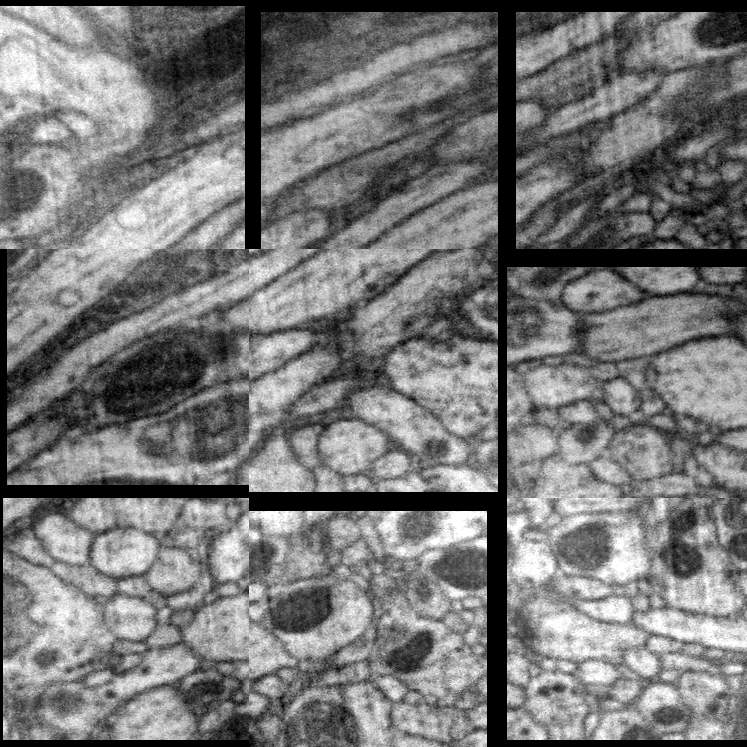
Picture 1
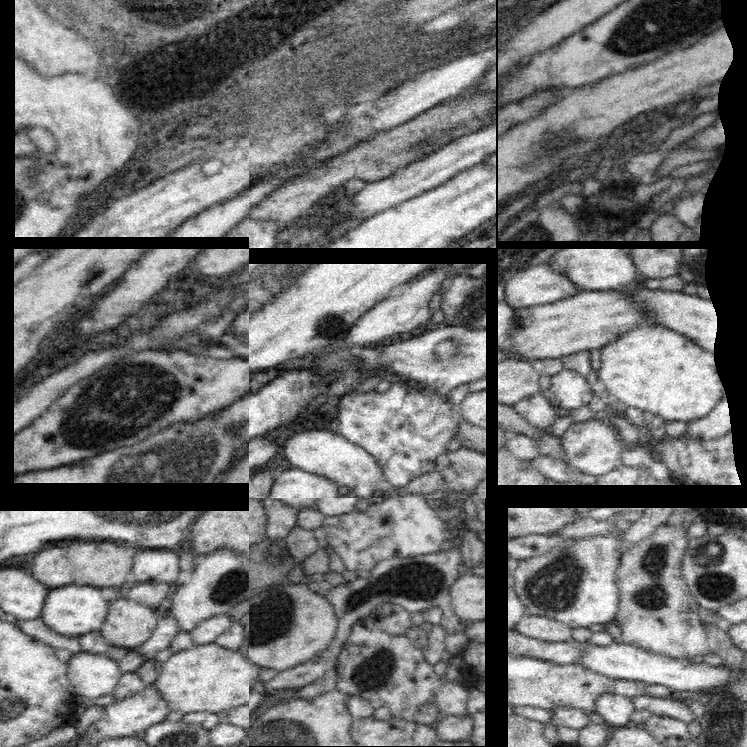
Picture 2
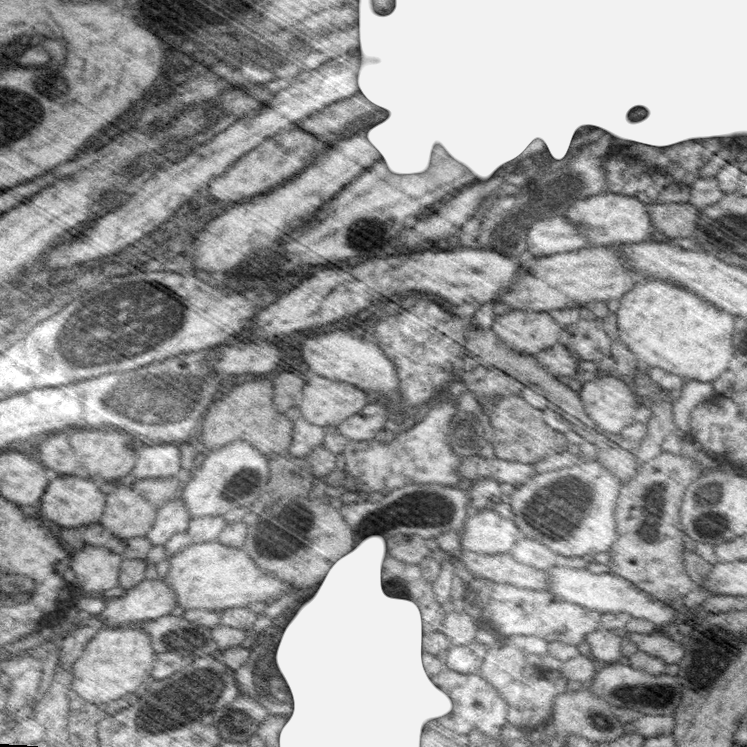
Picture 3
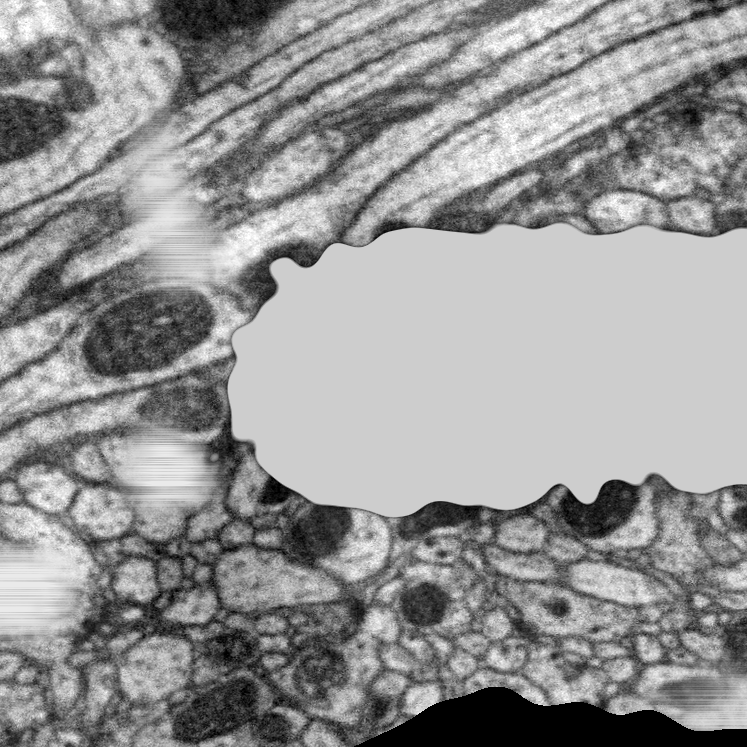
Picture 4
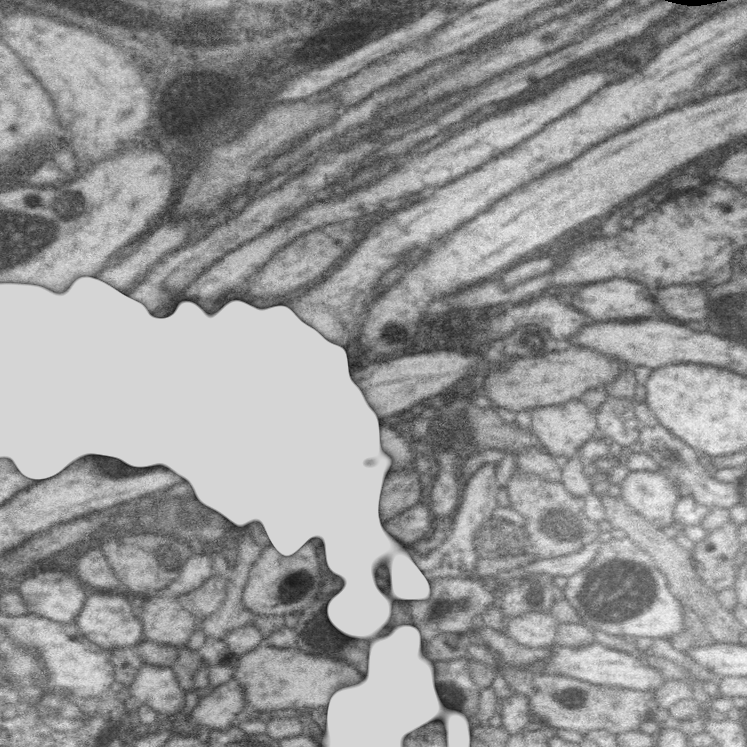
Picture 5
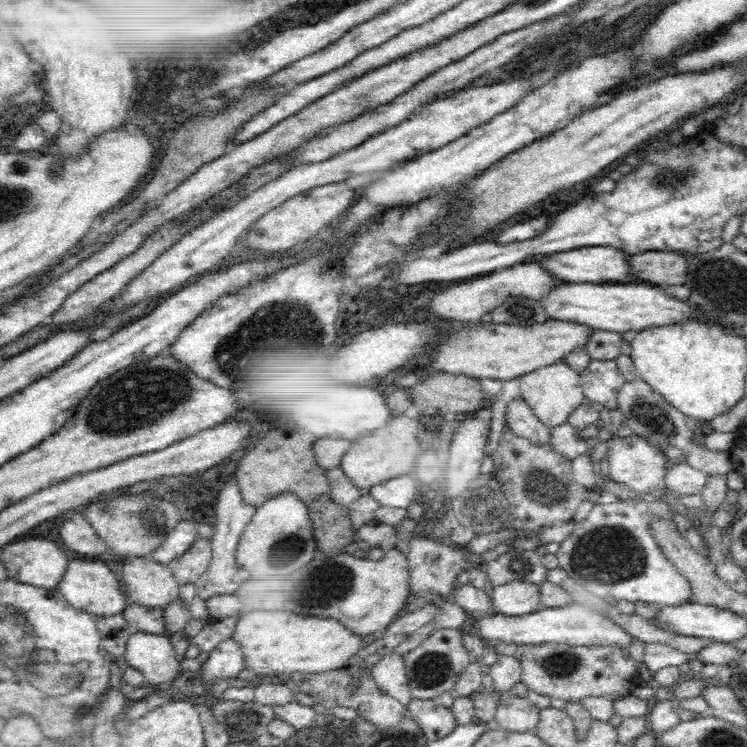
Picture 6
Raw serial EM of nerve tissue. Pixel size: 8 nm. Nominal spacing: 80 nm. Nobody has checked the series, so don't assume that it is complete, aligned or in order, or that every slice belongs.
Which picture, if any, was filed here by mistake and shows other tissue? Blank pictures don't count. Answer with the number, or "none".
none

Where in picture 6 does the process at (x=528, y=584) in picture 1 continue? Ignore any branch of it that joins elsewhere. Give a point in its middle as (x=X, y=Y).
(x=520, y=598)

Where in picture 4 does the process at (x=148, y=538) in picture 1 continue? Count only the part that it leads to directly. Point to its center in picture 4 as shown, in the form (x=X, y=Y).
(x=101, y=512)

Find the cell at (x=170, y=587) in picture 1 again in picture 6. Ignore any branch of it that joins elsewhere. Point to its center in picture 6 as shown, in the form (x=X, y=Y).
(x=149, y=583)

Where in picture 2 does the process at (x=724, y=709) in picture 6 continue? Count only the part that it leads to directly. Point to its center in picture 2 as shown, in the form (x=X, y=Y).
(x=677, y=708)

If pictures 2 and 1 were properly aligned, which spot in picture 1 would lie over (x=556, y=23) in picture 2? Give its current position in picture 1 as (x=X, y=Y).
(x=634, y=18)

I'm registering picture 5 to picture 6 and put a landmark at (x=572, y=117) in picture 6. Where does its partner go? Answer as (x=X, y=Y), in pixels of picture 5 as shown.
(x=585, y=152)

